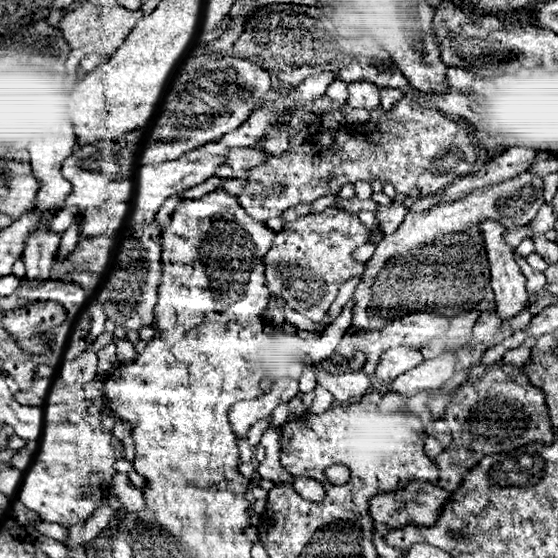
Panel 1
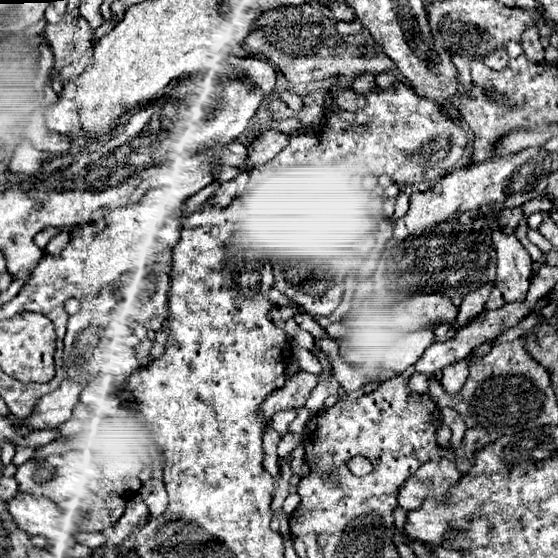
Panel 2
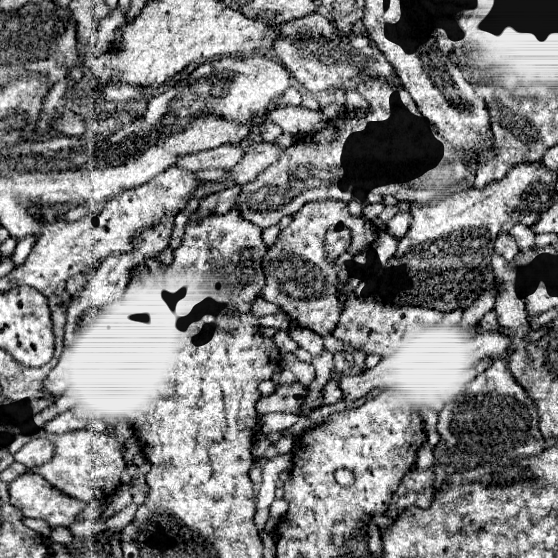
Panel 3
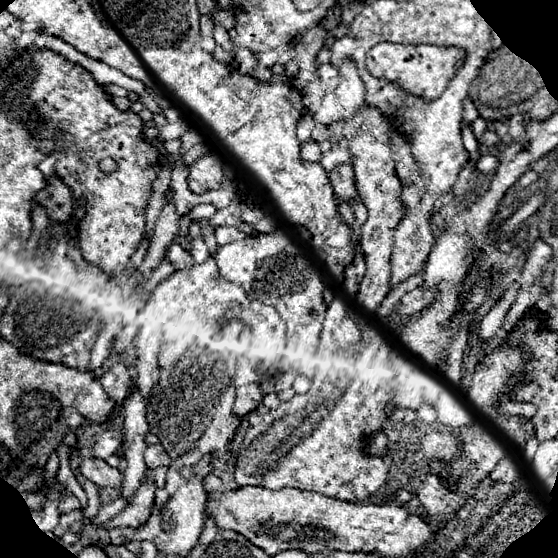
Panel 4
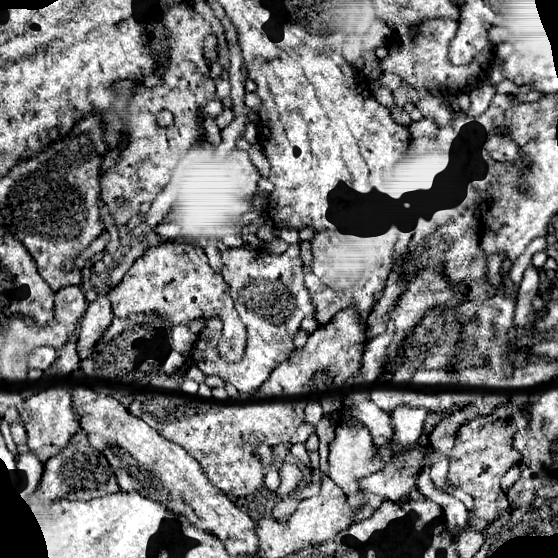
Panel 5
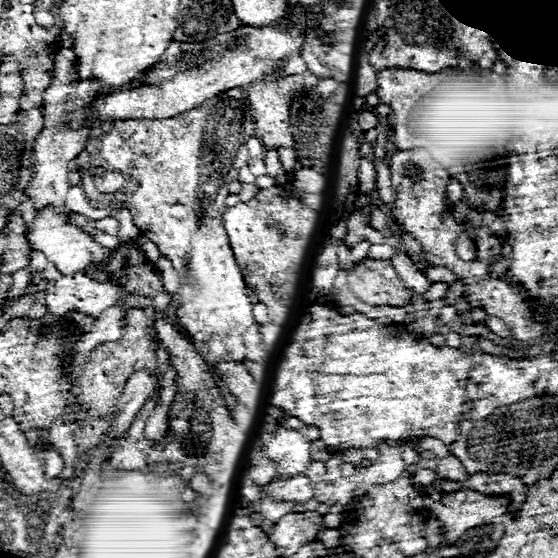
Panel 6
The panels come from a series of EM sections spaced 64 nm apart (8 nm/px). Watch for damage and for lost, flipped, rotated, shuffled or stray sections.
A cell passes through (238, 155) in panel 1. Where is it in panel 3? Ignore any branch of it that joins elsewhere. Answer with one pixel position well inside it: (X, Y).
(226, 157)

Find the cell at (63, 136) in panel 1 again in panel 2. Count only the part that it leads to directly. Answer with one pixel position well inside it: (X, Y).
(28, 160)

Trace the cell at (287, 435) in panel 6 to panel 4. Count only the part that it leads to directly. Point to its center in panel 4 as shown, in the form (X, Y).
(339, 104)

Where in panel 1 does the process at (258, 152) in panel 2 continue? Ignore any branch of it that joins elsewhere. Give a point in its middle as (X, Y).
(276, 142)

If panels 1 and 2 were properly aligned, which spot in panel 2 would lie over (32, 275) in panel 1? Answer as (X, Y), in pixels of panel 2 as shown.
(17, 294)

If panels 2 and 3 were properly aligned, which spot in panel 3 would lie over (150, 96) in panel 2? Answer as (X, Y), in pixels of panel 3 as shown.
(165, 81)

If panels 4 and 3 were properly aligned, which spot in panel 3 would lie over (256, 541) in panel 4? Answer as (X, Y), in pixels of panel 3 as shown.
(489, 117)

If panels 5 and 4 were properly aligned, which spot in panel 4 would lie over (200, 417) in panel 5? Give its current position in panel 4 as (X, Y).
(302, 447)

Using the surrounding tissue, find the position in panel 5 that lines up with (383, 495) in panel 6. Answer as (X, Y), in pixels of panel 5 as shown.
(420, 75)

